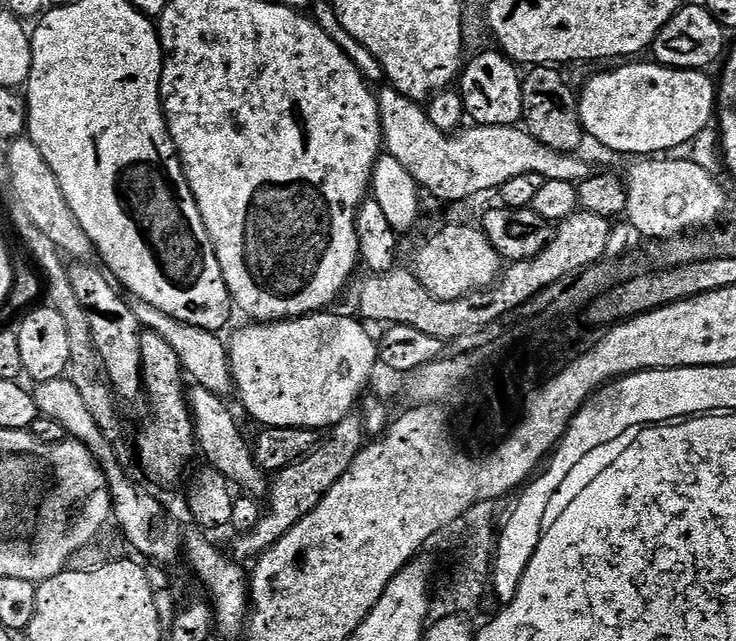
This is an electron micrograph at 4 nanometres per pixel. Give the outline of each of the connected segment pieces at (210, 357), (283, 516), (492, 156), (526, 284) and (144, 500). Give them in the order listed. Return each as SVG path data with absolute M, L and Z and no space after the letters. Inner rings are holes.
M136 300L132 304L132 312L137 316L141 329L158 334L166 338L166 342L170 342L170 346L178 354L187 379L195 387L210 390L221 398L233 395L232 369L228 367L228 344L223 335L195 328L186 322L178 322L178 318L170 318L170 314L162 314L162 310L154 310L154 306L141 300Z
M353 414L347 416L342 422L333 424L327 435L319 441L316 449L307 457L275 473L266 496L268 513L237 542L235 559L244 562L247 556L259 557L273 548L294 526L298 526L298 522L302 522L306 514L315 510L322 497L332 489L334 482L338 482L338 478L342 478L346 470L350 470L354 458L358 458L365 443L366 436L362 431L361 417Z
M391 86L379 89L380 121L384 131L383 147L386 152L398 160L410 172L417 184L425 193L437 196L441 202L449 202L456 199L470 198L478 195L482 190L499 190L511 179L519 175L541 175L545 181L558 179L559 182L568 182L579 185L590 175L590 168L580 156L571 152L559 152L544 146L542 142L531 136L523 127L506 125L482 125L465 127L453 135L443 133L434 126L434 122L428 120L428 113L417 101L411 100L397 92Z
M577 210L572 216L559 222L553 231L552 241L537 256L509 263L491 290L471 292L469 296L457 300L434 299L404 266L390 272L369 275L369 280L360 288L359 319L364 322L377 320L378 323L384 324L383 326L414 326L414 330L422 330L422 334L430 334L445 342L460 340L463 336L502 319L507 312L520 310L525 302L534 298L539 291L560 280L567 281L592 264L605 259L607 238L612 227L605 217Z
M60 376L54 378L53 381L37 383L32 393L41 415L61 424L65 433L71 439L86 445L92 451L93 458L100 463L100 469L104 471L104 477L112 495L114 524L124 531L120 532L131 550L133 548L134 551L141 552L145 556L143 559L148 562L165 562L164 560L174 559L176 556L176 528L172 525L167 510L146 489L139 488L140 484L129 477L126 470L119 464L110 442L106 440L102 430L98 428L98 422L94 422L90 409L86 407L82 394L78 394L78 386L74 386L74 382Z

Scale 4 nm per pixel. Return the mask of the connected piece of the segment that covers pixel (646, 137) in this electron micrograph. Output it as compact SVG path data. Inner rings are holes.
M624 62L619 66L612 66L609 72L600 72L597 76L592 76L588 80L588 85L584 89L579 89L579 105L581 126L589 137L596 139L598 143L604 148L609 148L612 152L625 152L626 155L632 156L628 158L652 158L657 154L668 154L671 148L680 148L683 144L691 145L696 139L696 136L708 125L711 125L714 120L714 113L716 110L716 89L717 85L707 75L707 71L692 71L690 69L674 69L664 67L657 62L649 62L650 64L636 64L640 62Z

